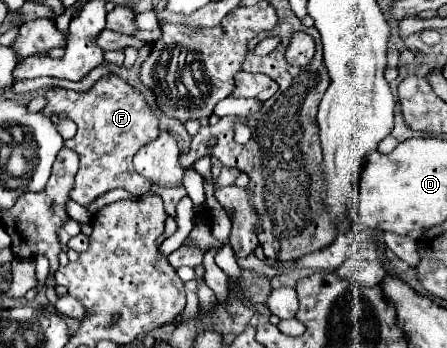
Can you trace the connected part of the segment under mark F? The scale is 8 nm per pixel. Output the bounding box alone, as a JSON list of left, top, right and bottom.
[44,75,158,205]

